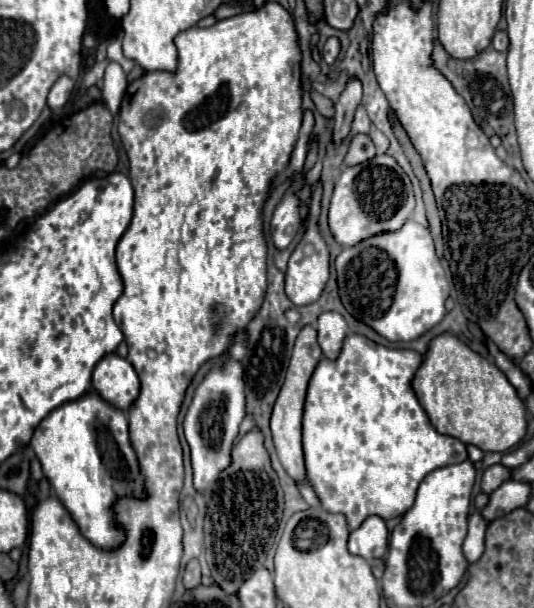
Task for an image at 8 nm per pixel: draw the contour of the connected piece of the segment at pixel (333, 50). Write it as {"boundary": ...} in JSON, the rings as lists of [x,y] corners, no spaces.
{"boundary":[[[328,38],[328,42],[322,48],[322,58],[326,60],[326,64],[334,64],[338,54],[340,54],[340,42],[338,42],[338,38]]]}

